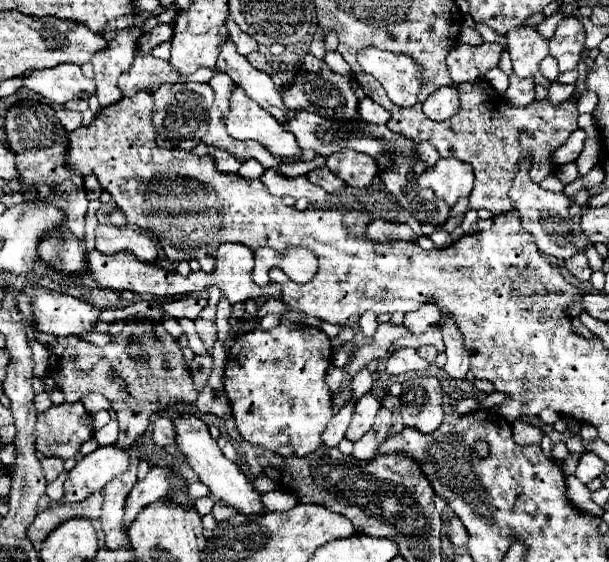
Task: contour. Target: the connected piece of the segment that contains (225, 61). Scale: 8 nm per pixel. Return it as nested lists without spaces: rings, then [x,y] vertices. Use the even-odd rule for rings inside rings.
[[[232,42],[224,44],[214,70],[228,74],[236,84],[240,84],[248,92],[248,96],[252,96],[280,124],[286,124],[288,108],[286,108],[280,92],[276,90],[276,84],[268,74],[252,68],[250,62],[236,52],[236,46]]]

